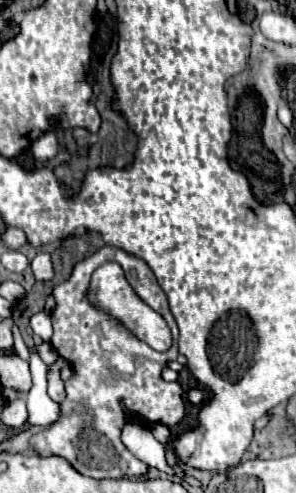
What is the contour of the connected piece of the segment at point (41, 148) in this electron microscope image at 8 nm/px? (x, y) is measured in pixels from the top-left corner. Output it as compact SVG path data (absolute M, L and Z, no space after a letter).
M53 132L41 134L41 136L33 142L31 150L33 150L33 156L35 156L37 160L41 160L41 162L51 160L51 158L55 156L55 152L57 152L57 136L55 136Z

